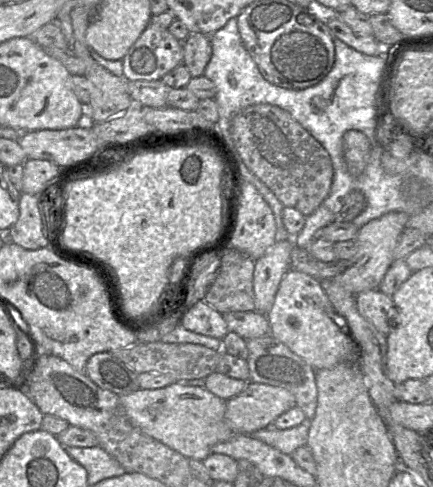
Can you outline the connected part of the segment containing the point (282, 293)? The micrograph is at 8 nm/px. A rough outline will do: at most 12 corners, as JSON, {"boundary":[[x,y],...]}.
{"boundary":[[289,269],[270,334],[314,370],[357,362],[321,281]]}

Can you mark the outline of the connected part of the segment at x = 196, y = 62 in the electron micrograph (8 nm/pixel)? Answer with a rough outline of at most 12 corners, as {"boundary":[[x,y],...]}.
{"boundary":[[190,34],[183,65],[192,78],[204,75],[212,56],[211,35]]}

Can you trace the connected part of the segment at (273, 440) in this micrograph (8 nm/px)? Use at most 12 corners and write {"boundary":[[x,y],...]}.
{"boundary":[[311,420],[249,435],[284,454],[307,445]]}

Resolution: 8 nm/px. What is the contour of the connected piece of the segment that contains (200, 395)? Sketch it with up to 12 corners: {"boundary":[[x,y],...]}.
{"boundary":[[176,382],[119,398],[134,426],[203,461],[226,401]]}

